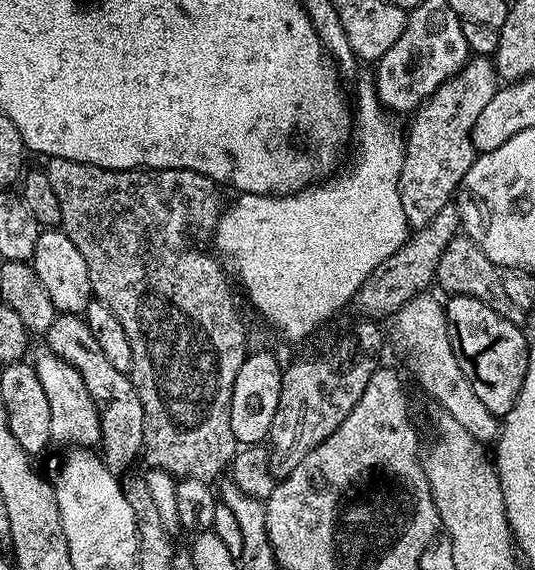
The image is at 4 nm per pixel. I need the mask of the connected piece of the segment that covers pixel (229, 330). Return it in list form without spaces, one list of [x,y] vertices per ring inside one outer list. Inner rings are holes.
[[[49,158],[45,162],[44,172],[56,191],[56,200],[60,202],[60,219],[62,232],[76,243],[76,251],[84,255],[84,263],[88,263],[88,279],[90,292],[97,300],[102,301],[120,319],[120,327],[124,327],[124,335],[128,335],[128,347],[132,347],[132,367],[130,381],[136,387],[136,395],[140,395],[140,403],[144,407],[144,457],[156,469],[168,472],[175,479],[204,479],[213,482],[214,477],[229,470],[230,463],[236,452],[236,442],[232,435],[232,415],[230,414],[230,400],[232,399],[232,383],[236,383],[236,371],[244,363],[248,355],[246,349],[246,325],[234,306],[234,297],[230,294],[231,282],[224,272],[217,256],[205,253],[202,249],[190,249],[190,228],[193,225],[213,226],[217,222],[220,212],[218,205],[219,186],[211,179],[200,175],[196,171],[187,169],[105,169],[88,163],[80,163],[72,159]]]

